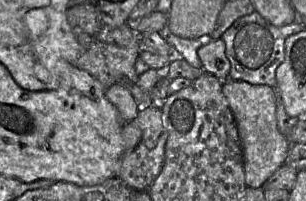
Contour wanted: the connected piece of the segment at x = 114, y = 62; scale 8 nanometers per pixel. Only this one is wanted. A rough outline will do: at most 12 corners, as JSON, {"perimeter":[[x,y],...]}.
{"perimeter":[[139,37],[127,47],[94,39],[77,59],[105,89],[136,84]]}

